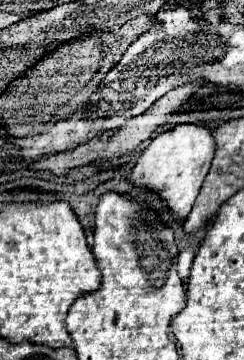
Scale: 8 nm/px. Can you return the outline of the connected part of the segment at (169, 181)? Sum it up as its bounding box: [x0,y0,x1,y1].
[130,124,216,220]

